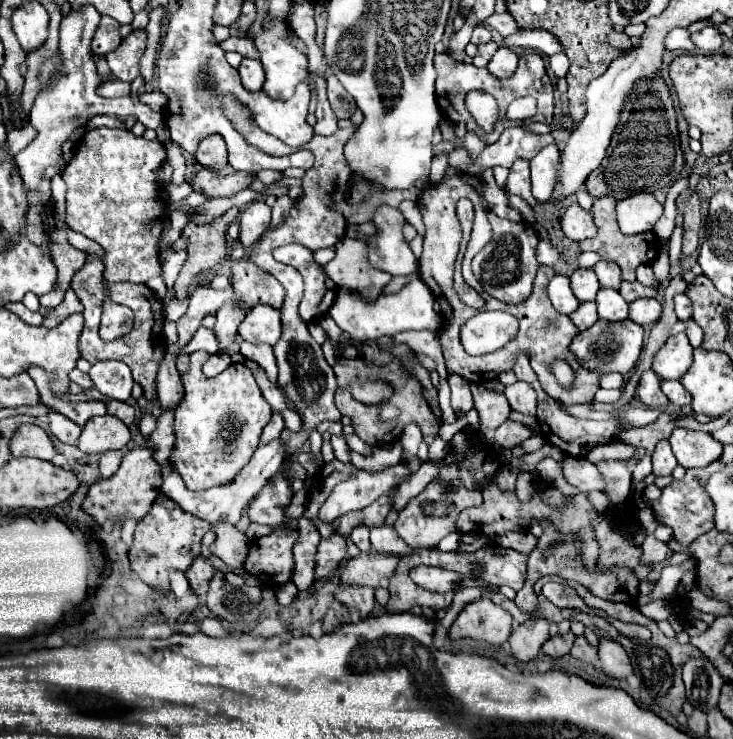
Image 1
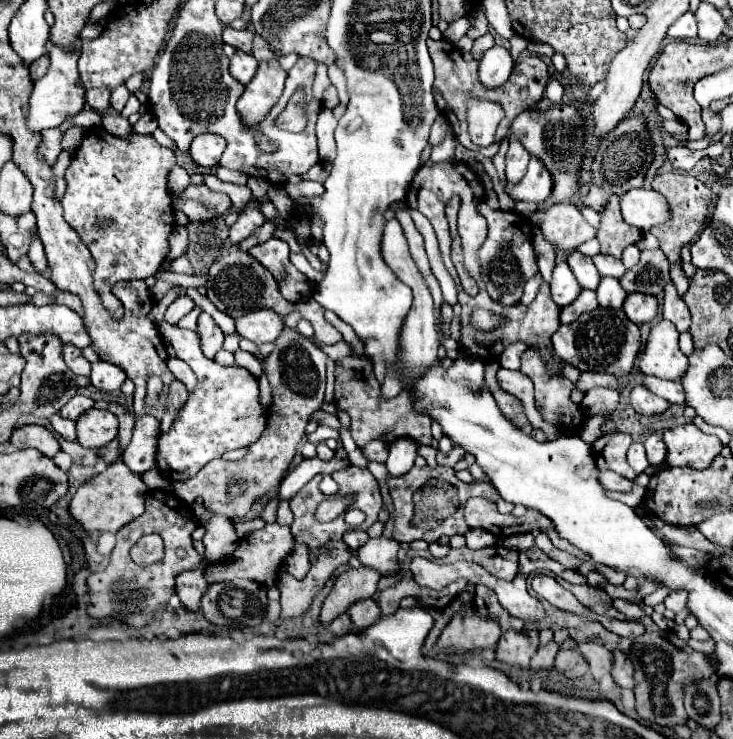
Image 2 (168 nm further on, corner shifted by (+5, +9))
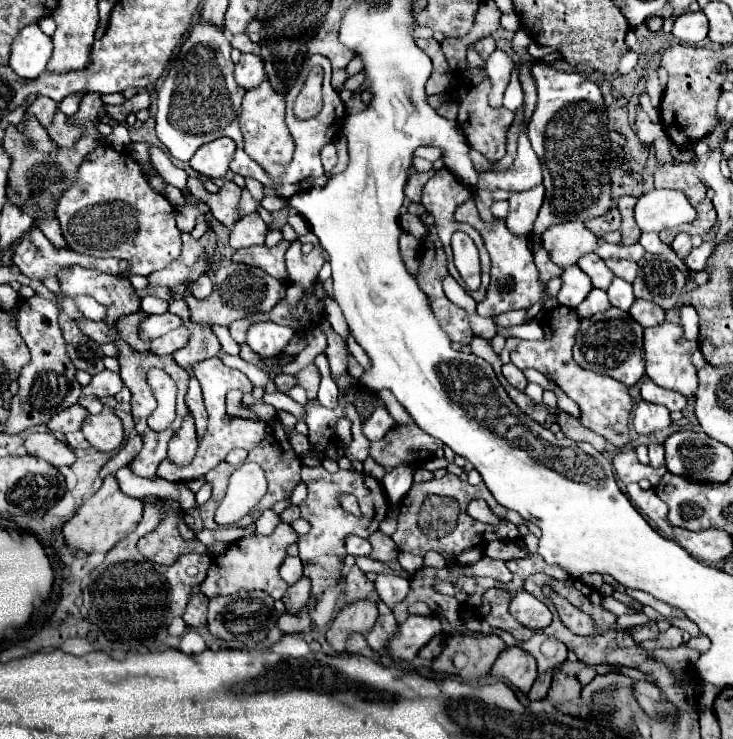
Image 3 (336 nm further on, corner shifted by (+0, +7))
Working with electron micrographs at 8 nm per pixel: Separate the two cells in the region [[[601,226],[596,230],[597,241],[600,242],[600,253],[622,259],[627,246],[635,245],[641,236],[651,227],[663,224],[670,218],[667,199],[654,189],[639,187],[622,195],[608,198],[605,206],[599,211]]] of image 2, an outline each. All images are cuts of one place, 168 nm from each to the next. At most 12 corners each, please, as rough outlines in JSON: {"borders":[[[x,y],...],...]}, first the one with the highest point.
{"borders":[[[639,187],[620,195],[624,222],[647,233],[670,218],[667,199]],[[620,195],[609,197],[596,230],[600,253],[622,259],[643,231],[624,222]]]}

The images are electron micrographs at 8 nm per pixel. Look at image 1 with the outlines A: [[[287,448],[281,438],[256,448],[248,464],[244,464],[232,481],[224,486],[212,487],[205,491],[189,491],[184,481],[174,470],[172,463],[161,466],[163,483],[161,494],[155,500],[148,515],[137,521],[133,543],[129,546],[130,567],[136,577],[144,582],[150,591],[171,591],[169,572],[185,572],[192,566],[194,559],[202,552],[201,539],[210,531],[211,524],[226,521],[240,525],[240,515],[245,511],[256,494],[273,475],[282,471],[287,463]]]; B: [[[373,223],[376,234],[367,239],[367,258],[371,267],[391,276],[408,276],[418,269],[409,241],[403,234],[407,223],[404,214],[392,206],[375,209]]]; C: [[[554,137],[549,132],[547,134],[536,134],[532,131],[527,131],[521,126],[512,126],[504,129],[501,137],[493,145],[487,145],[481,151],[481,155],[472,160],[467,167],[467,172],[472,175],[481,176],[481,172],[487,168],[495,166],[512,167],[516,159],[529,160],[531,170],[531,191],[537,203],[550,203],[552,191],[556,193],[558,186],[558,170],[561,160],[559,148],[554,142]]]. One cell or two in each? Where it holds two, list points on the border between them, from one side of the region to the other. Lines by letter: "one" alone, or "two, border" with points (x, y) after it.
A: two, border (161, 494), (167, 495), (187, 512), (210, 524)
B: one
C: two, border (554, 144), (547, 144), (529, 160)

